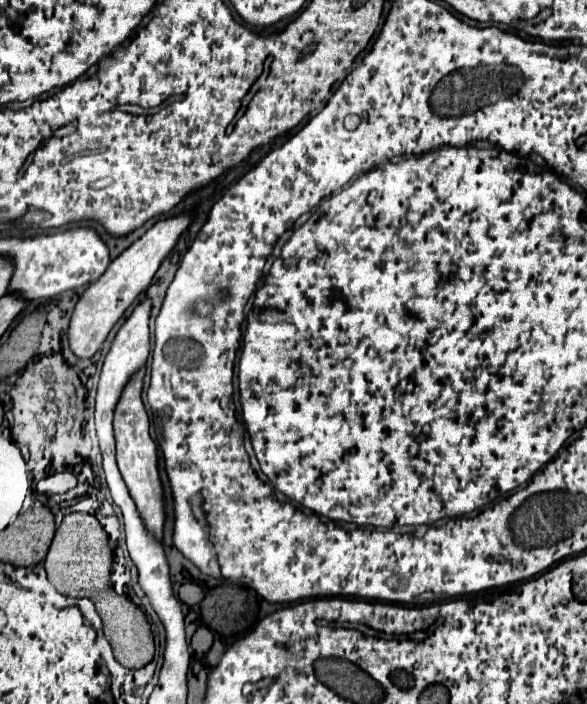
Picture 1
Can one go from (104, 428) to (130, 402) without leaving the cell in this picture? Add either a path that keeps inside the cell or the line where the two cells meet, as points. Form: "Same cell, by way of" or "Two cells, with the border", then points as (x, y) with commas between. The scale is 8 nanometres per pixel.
Two cells, with the border (135, 502), (130, 496), (128, 487), (117, 465), (113, 421), (119, 397), (122, 397), (132, 376), (145, 367)

